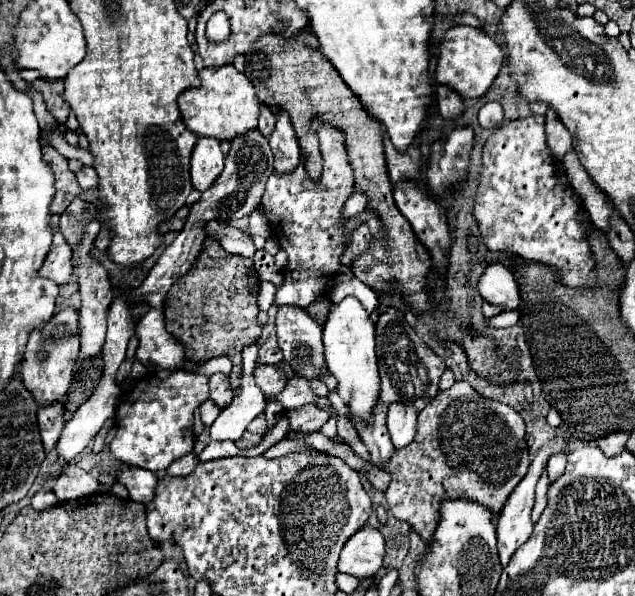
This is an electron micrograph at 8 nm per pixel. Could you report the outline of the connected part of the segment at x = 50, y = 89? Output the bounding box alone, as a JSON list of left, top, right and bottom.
[32,80,70,124]

